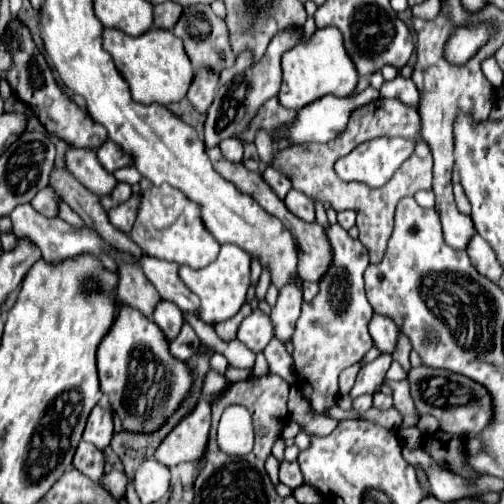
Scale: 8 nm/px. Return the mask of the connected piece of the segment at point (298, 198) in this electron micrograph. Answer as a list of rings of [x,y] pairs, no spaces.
[[[290,190],[284,198],[284,204],[288,206],[288,210],[292,214],[296,214],[298,218],[306,220],[306,222],[314,222],[314,204],[308,196],[304,196],[304,192],[300,190]]]

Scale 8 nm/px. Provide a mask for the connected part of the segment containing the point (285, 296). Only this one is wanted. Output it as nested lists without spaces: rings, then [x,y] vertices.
[[[286,284],[280,290],[278,302],[270,314],[270,318],[274,322],[274,336],[280,342],[286,342],[292,338],[296,320],[300,316],[300,306],[302,306],[302,286]]]

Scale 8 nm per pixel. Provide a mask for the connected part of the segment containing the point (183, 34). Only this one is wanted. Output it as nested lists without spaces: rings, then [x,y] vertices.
[[[196,4],[182,12],[180,20],[174,26],[174,34],[184,42],[184,50],[192,62],[192,66],[198,70],[200,66],[210,66],[214,70],[230,68],[236,60],[230,42],[228,42],[228,28],[222,18],[218,18],[208,4]]]

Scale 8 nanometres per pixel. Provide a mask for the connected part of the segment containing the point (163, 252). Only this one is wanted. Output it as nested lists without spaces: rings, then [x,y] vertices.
[[[162,184],[160,188],[154,186],[144,192],[142,206],[138,210],[130,238],[148,256],[176,262],[180,266],[188,264],[192,268],[208,266],[212,260],[216,260],[220,250],[216,238],[208,232],[208,228],[204,228],[204,222],[200,220],[200,206],[188,200],[180,190],[172,188],[170,184]]]

